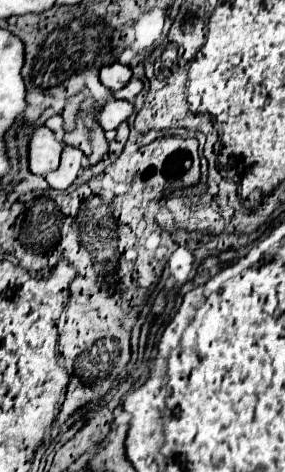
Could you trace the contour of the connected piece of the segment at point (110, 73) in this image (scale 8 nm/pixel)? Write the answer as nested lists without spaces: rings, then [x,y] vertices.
[[[112,63],[100,69],[100,81],[102,85],[106,85],[110,91],[118,91],[124,85],[128,85],[128,81],[132,79],[132,69],[128,65],[122,63]]]

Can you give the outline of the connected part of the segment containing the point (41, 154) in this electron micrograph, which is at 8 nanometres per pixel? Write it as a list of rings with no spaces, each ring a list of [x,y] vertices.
[[[38,127],[30,139],[30,171],[36,175],[46,175],[58,169],[62,151],[64,143],[56,139],[54,131],[48,127]]]

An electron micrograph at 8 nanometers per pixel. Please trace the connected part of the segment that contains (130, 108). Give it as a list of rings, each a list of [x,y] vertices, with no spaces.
[[[108,99],[104,109],[98,113],[98,123],[104,131],[116,129],[120,123],[124,123],[134,113],[134,105],[124,99]]]

